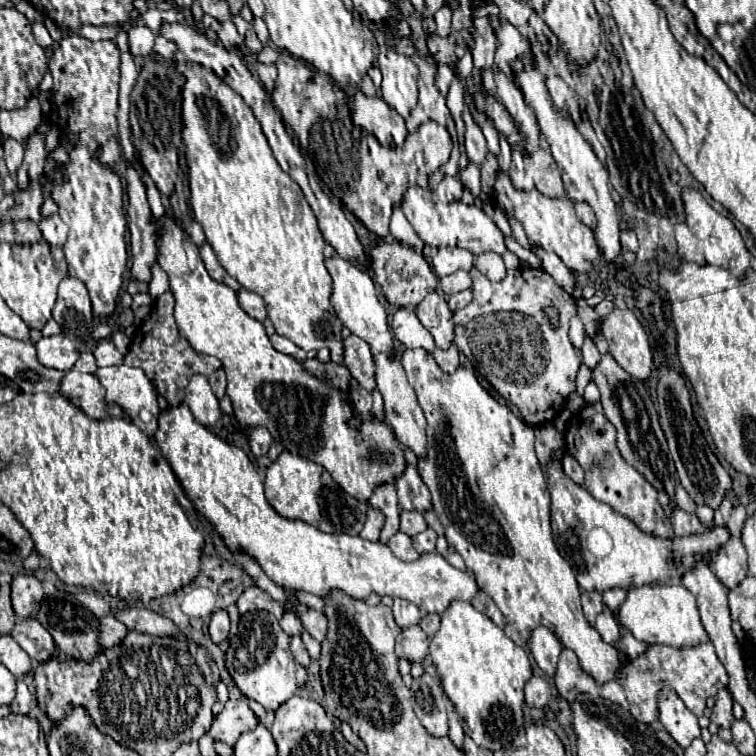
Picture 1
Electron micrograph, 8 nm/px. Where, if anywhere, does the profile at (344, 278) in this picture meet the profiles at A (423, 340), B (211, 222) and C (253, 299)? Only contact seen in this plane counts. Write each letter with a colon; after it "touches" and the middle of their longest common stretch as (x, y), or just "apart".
A: touches (390, 330)
B: touches (330, 293)
C: apart

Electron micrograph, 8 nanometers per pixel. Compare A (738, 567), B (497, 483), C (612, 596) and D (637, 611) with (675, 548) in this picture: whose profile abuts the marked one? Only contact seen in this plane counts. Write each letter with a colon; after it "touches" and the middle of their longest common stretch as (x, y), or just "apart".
A: touches (719, 545)
B: touches (552, 534)
C: touches (615, 587)
D: touches (649, 584)

